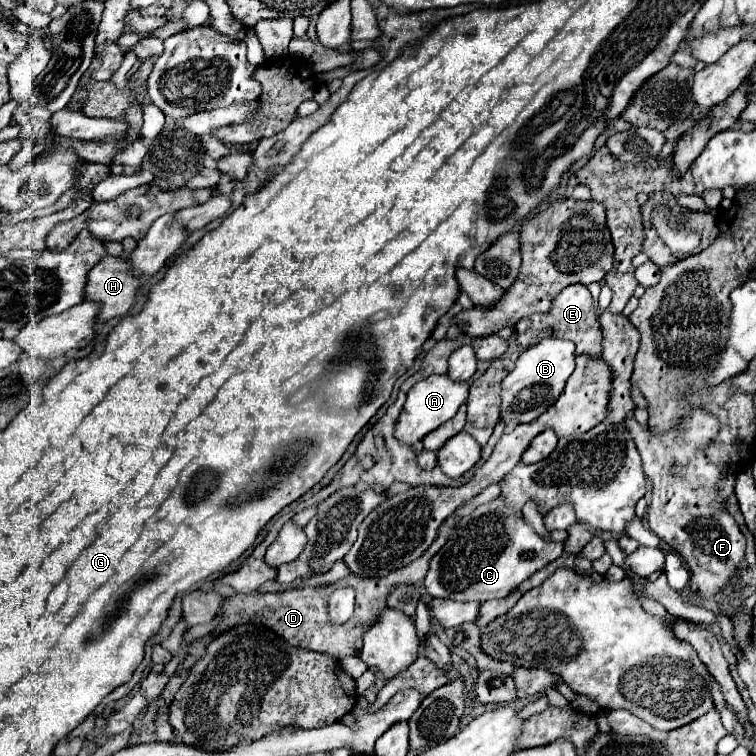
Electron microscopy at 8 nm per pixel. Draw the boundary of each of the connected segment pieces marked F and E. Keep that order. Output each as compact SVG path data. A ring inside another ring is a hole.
M695 408L692 415L660 437L651 436L651 432L641 428L633 416L629 416L625 424L641 454L645 476L653 484L653 500L647 512L651 532L683 558L691 570L691 592L705 598L717 596L731 586L745 556L745 536L733 516L725 510L725 500L719 496L721 470L719 466L709 464L703 454L703 448L717 436L719 420L703 408Z
M573 284L567 286L551 304L551 310L547 314L531 314L527 318L521 318L515 324L515 342L523 350L531 348L533 344L539 344L543 338L565 338L573 340L575 344L575 354L587 354L593 356L595 360L601 358L601 324L597 324L597 312L593 310L593 298L583 284Z

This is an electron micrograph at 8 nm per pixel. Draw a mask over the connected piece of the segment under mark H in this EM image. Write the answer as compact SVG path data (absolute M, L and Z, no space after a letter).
M105 256L101 264L95 264L89 270L85 300L99 302L97 322L107 322L115 316L125 316L135 304L139 284L131 274L127 260Z

